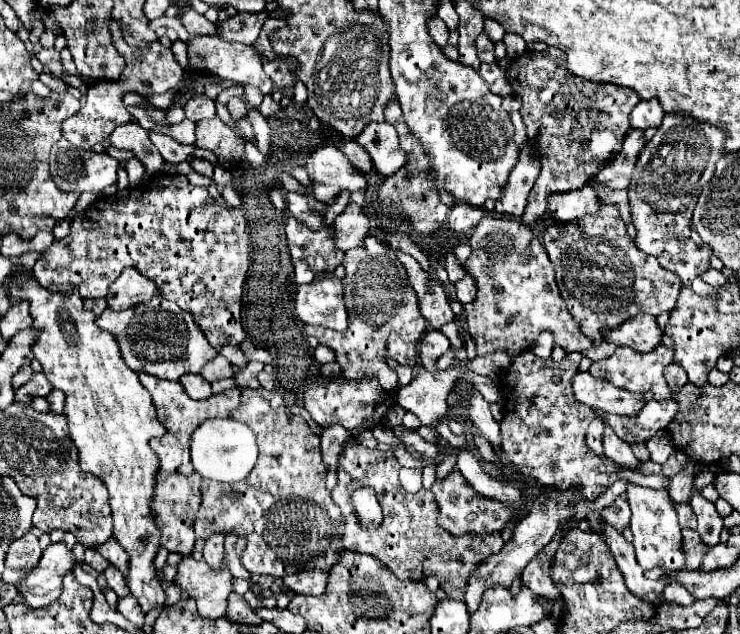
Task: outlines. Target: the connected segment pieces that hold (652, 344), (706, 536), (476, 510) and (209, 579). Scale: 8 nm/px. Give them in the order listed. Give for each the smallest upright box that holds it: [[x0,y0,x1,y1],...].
[[605,314,665,352],[689,492,723,546],[433,468,511,536],[173,556,233,618]]

